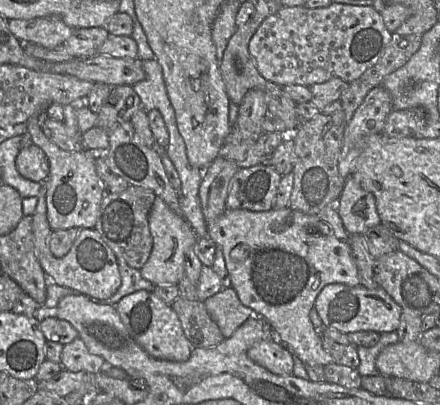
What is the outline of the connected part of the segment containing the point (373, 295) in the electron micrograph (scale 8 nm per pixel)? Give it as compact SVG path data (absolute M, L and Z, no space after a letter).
M333 283L324 286L315 299L314 308L323 323L323 328L333 328L342 333L374 331L383 334L394 332L399 327L402 314L401 307L383 288L368 289L361 284L347 286Z

